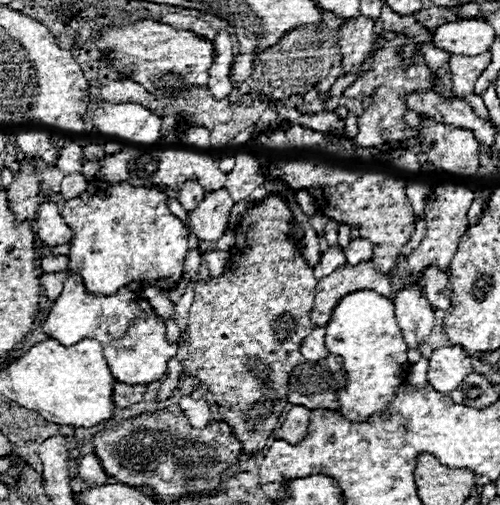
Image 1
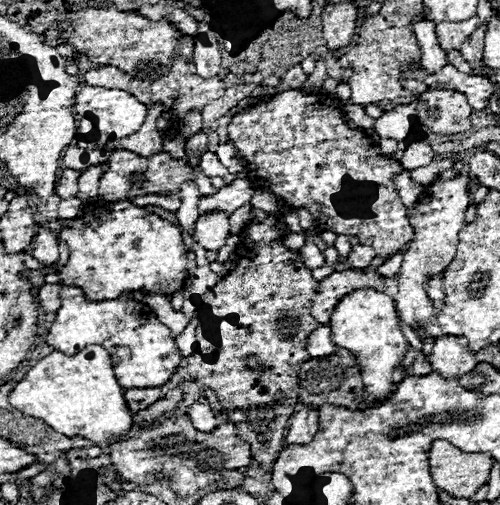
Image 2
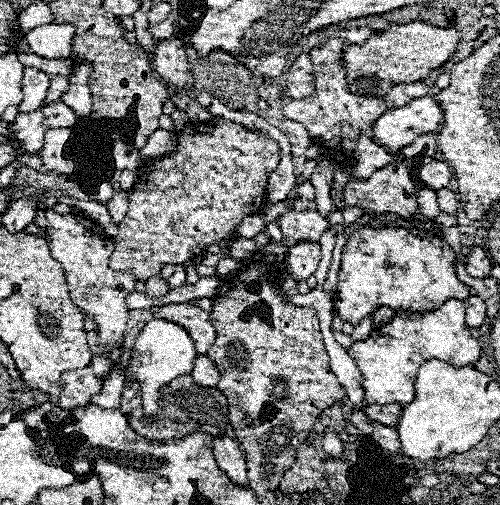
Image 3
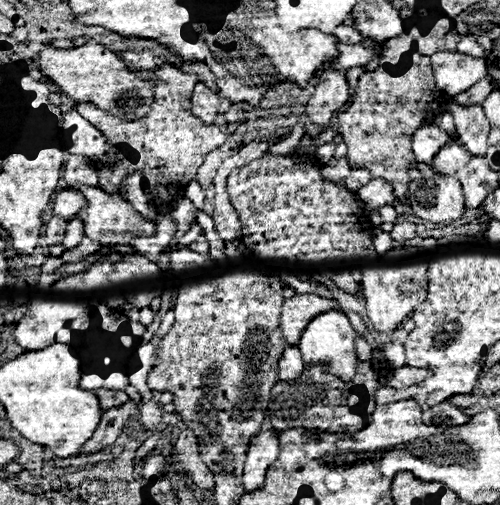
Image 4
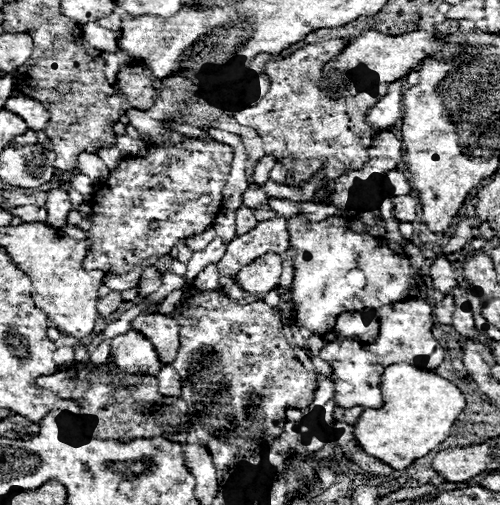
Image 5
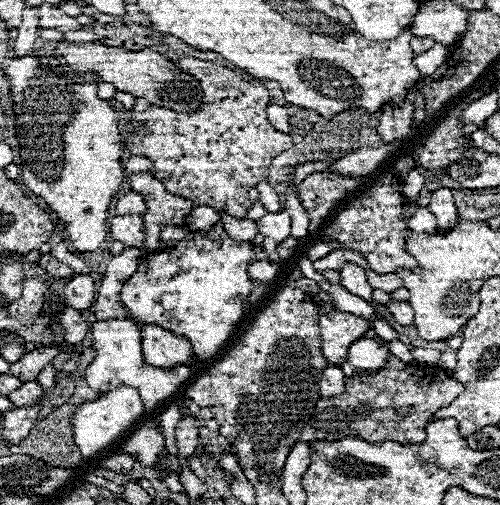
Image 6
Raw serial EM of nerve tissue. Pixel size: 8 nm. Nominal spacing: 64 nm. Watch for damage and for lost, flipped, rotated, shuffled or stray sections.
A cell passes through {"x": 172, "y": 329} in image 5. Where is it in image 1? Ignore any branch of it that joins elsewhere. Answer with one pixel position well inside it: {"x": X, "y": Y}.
{"x": 338, "y": 285}

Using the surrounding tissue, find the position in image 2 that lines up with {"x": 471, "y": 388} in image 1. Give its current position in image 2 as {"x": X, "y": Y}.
{"x": 478, "y": 375}

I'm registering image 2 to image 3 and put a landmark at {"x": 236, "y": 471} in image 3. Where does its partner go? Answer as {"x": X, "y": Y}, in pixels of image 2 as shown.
{"x": 296, "y": 445}

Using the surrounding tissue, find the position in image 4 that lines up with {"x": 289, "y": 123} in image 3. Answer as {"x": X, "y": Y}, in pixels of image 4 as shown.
{"x": 214, "y": 152}

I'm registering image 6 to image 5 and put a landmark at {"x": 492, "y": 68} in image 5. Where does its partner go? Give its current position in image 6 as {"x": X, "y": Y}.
{"x": 30, "y": 76}

